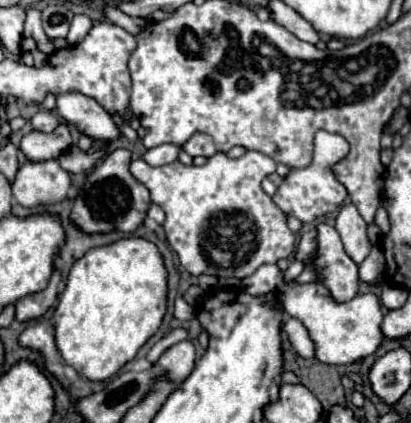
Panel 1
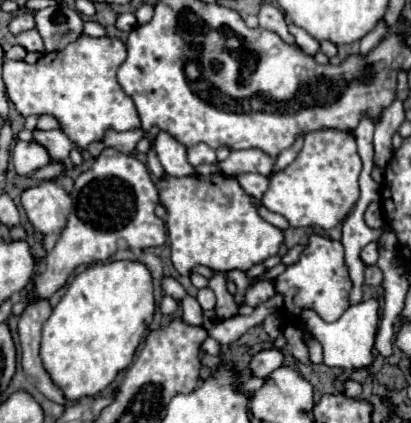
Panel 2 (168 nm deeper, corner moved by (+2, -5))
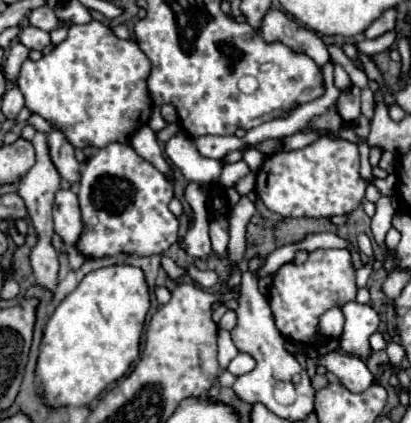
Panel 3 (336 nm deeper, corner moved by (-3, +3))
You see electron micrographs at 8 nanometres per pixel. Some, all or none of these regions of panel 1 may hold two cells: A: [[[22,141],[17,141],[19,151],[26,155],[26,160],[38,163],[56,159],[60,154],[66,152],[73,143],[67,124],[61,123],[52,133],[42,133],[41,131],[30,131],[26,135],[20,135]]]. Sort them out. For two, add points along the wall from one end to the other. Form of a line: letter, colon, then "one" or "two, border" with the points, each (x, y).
A: one

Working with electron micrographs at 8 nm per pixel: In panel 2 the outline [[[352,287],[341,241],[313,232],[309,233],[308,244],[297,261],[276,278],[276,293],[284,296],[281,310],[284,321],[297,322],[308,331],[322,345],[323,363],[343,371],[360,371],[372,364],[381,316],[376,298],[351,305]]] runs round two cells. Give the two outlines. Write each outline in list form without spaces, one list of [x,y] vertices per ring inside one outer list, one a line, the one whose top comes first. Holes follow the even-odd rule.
[[[309,233],[307,246],[294,264],[287,266],[286,270],[276,278],[276,293],[284,296],[284,321],[296,322],[299,312],[305,308],[315,310],[322,320],[331,323],[339,320],[351,306],[349,296],[353,287],[345,264],[345,250],[339,240],[321,236],[318,233]]]
[[[370,298],[348,307],[341,318],[335,322],[325,322],[315,310],[310,308],[300,311],[296,322],[302,329],[308,331],[311,337],[320,342],[323,349],[323,363],[326,366],[343,371],[360,371],[373,362],[372,350],[375,349],[380,316],[381,307],[378,300]]]

